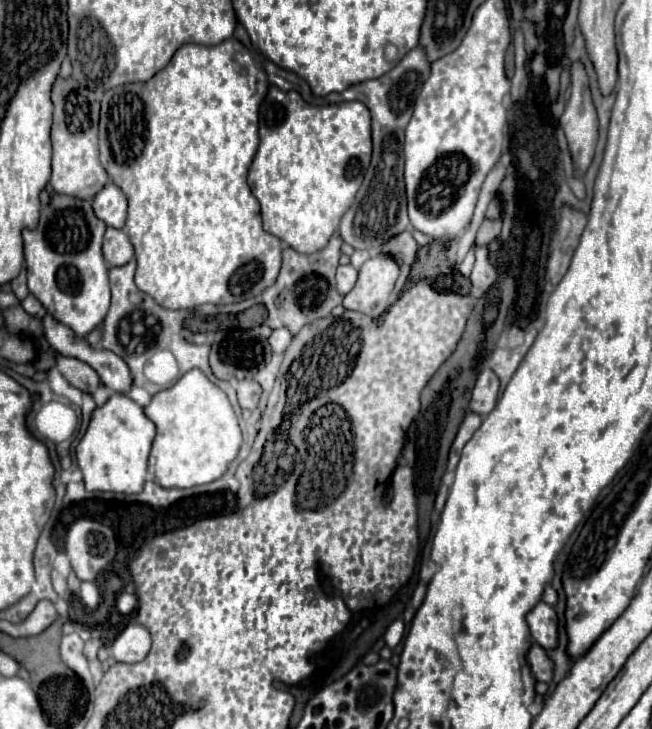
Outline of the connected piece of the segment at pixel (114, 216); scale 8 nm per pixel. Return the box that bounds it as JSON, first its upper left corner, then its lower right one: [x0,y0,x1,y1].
[93,182,127,228]

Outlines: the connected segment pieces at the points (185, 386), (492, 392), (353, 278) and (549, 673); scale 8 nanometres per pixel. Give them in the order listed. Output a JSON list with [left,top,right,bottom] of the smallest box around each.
[[145,370,241,488],[471,368,499,416],[337,264,357,296],[529,646,553,682]]

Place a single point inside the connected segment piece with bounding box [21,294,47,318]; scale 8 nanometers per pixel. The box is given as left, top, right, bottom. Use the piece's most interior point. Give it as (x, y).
(32, 306)

